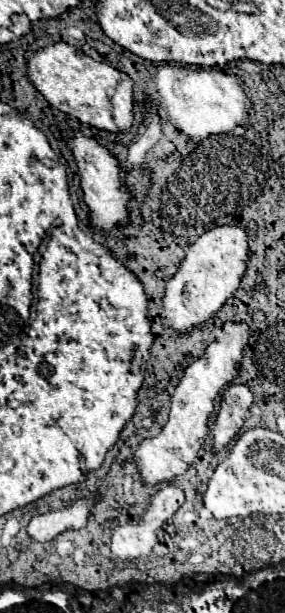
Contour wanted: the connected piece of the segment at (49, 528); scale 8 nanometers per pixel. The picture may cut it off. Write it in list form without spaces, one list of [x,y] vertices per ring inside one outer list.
[[[80,499],[80,501],[74,501],[74,505],[68,509],[48,511],[44,515],[36,515],[30,519],[26,531],[34,541],[46,543],[64,531],[82,529],[86,525],[90,507],[94,503],[96,503],[96,499]]]

